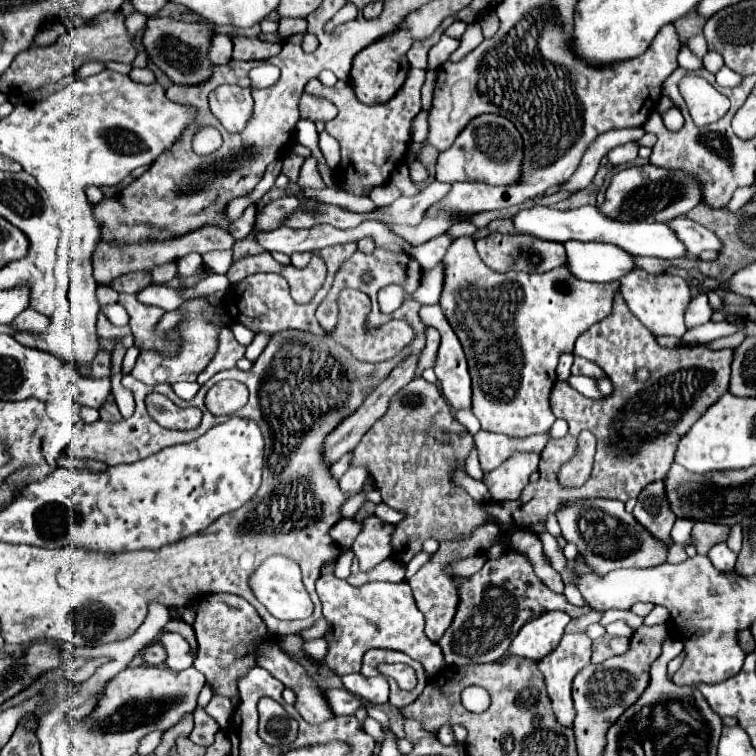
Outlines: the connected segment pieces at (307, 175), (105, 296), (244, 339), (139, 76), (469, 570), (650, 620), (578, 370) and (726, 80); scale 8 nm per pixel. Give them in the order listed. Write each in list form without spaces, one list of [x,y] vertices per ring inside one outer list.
[[[306,158],[302,168],[300,168],[300,178],[298,178],[298,186],[302,188],[326,188],[318,168],[316,168],[316,160],[314,158]]]
[[[106,284],[98,286],[96,296],[98,296],[98,302],[100,302],[100,304],[112,304],[112,302],[116,302],[116,300],[118,300],[118,292],[116,292],[114,288],[106,286]]]
[[[232,322],[232,332],[234,332],[234,336],[240,340],[240,344],[242,346],[248,346],[252,340],[254,340],[254,334],[252,334],[252,330],[250,328],[246,328],[244,324],[240,324],[240,322]]]
[[[132,68],[128,76],[132,80],[136,80],[136,82],[142,82],[142,84],[152,84],[156,80],[156,76],[154,76],[154,72],[150,68]]]
[[[478,554],[472,558],[452,562],[452,564],[446,568],[446,572],[454,576],[470,577],[482,568],[486,560],[486,555]]]
[[[656,606],[645,618],[644,624],[647,626],[653,626],[661,623],[665,623],[668,620],[668,610],[662,608],[662,606]]]
[[[574,356],[572,374],[584,374],[584,376],[590,376],[590,378],[602,378],[604,376],[604,372],[598,366],[594,366],[594,362],[584,360],[580,356]]]
[[[722,66],[720,70],[720,86],[738,86],[742,82],[742,76],[738,76],[734,70]]]

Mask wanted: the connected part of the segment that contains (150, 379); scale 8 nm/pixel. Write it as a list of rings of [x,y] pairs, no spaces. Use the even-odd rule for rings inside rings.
[[[190,300],[186,304],[182,304],[182,308],[188,312],[188,318],[184,322],[178,324],[178,328],[182,330],[182,350],[178,352],[178,356],[162,356],[158,352],[142,352],[138,356],[138,362],[132,370],[132,376],[142,380],[144,384],[148,386],[156,386],[160,382],[166,382],[166,384],[176,384],[176,382],[182,382],[182,380],[190,380],[194,382],[198,378],[198,374],[208,366],[208,360],[210,356],[214,354],[216,350],[216,338],[218,338],[218,330],[222,326],[228,326],[230,322],[222,322],[210,308],[208,302],[204,300]]]

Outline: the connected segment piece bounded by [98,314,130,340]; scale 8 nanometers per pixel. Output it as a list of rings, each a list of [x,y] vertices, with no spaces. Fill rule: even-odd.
[[[98,314],[98,332],[100,332],[100,336],[102,336],[102,338],[118,340],[118,338],[122,338],[122,336],[130,334],[130,328],[128,328],[128,326],[118,328],[118,326],[110,324],[110,322],[108,322],[108,318],[106,318],[104,314]]]

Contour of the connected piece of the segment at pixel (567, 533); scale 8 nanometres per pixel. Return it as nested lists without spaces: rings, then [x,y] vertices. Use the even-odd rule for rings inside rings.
[[[590,500],[568,506],[558,514],[558,524],[562,528],[562,536],[566,542],[576,544],[578,554],[592,574],[604,576],[616,568],[652,568],[666,562],[672,540],[662,542],[652,536],[634,514],[626,512],[624,504],[618,500]]]

